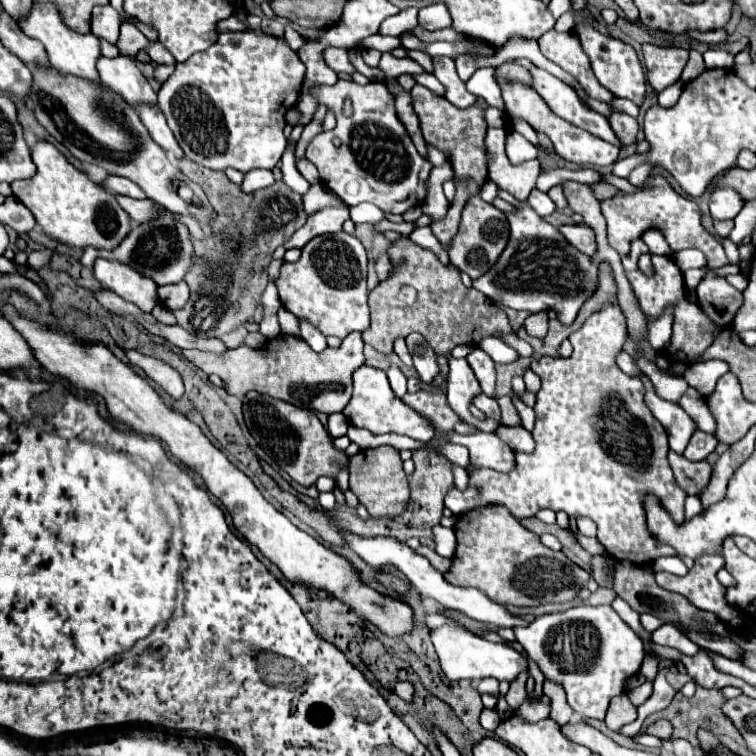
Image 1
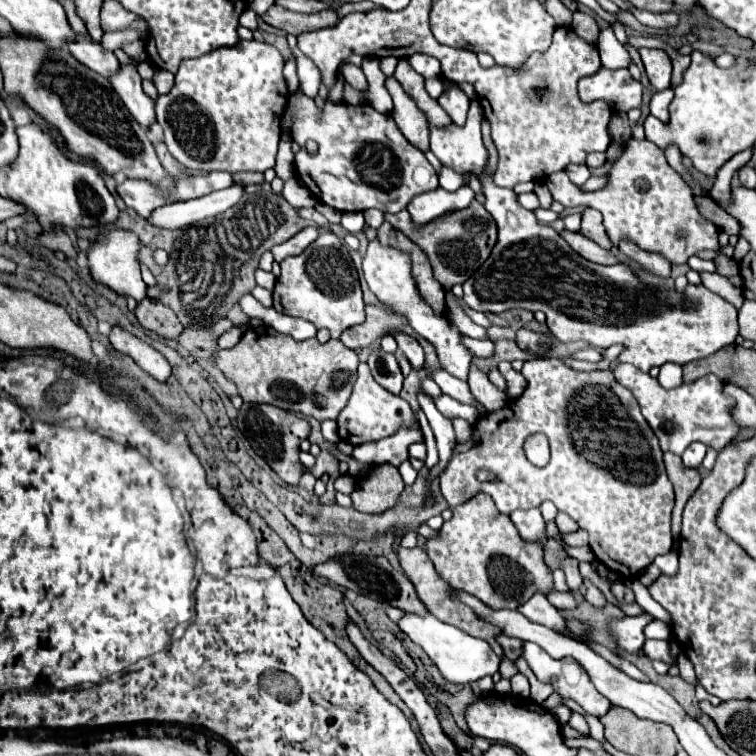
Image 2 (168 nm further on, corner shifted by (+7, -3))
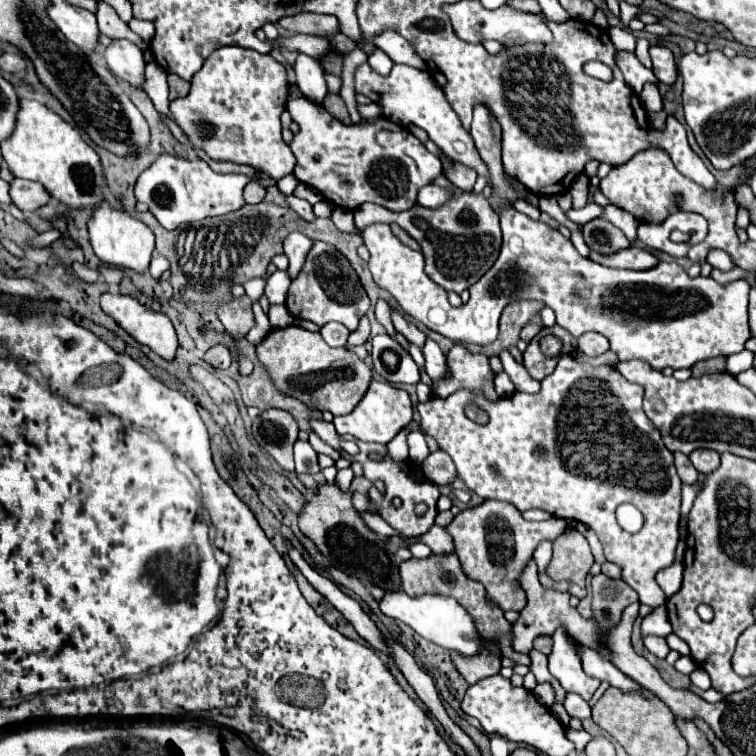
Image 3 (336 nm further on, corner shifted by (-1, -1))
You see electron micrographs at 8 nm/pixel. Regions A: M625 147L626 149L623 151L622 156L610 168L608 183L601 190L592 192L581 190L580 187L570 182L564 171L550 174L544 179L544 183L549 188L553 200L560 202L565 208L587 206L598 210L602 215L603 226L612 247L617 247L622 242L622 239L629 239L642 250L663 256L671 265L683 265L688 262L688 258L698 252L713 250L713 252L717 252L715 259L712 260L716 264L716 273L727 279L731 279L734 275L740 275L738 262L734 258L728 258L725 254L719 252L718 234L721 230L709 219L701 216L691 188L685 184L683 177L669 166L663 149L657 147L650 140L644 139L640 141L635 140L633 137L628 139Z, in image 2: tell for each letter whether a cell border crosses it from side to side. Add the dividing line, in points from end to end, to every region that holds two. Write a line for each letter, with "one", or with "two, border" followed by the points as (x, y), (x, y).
A: one

